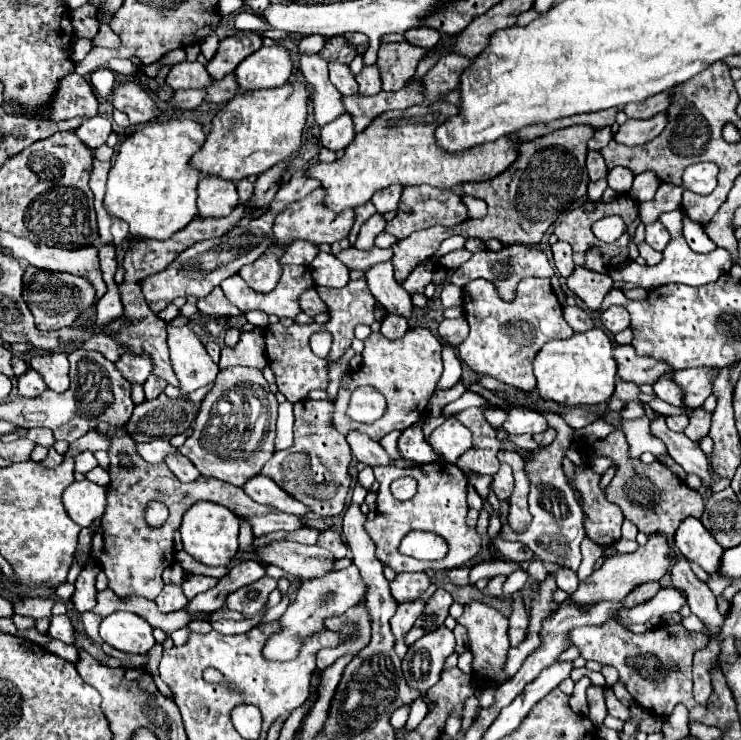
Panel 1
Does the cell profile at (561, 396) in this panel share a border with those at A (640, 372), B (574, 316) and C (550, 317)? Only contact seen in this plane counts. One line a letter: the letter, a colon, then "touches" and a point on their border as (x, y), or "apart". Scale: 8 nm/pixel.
A: touches (615, 361)
B: touches (584, 331)
C: touches (537, 354)

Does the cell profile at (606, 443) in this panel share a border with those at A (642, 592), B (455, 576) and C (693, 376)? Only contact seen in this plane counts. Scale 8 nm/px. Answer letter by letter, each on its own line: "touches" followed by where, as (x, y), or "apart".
A: apart
B: apart
C: apart

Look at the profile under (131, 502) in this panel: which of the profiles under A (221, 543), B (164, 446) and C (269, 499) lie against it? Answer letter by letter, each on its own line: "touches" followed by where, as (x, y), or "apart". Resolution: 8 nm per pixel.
A: touches (215, 503)
B: touches (145, 459)
C: touches (270, 505)

